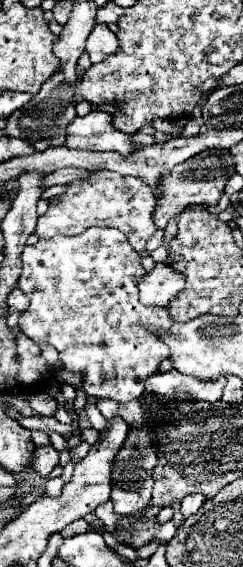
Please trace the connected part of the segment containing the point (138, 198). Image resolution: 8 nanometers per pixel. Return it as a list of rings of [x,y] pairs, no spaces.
[[[109,170],[91,172],[85,180],[73,180],[67,184],[67,190],[59,196],[57,202],[51,202],[47,214],[39,216],[35,234],[39,240],[51,240],[53,236],[77,236],[83,234],[91,226],[117,228],[127,238],[129,244],[141,252],[145,250],[145,242],[155,232],[155,224],[151,220],[155,208],[155,196],[147,184],[133,176],[121,176]]]

